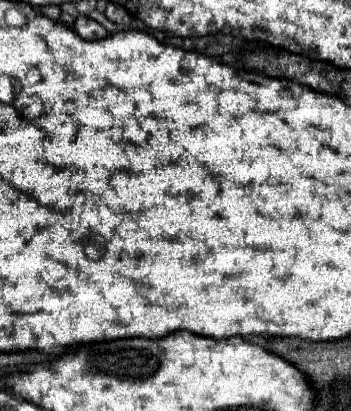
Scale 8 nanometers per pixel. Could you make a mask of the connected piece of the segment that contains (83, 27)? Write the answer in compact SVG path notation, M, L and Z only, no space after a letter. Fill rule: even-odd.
M79 16L75 20L75 30L85 40L99 40L99 38L105 38L107 36L107 30L99 22L95 22L95 20L87 18L87 16Z

